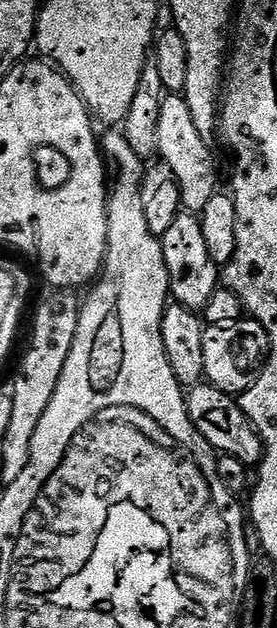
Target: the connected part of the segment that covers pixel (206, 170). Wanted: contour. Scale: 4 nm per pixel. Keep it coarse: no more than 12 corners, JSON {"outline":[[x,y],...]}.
{"outline":[[182,96],[164,97],[157,154],[196,216],[216,194],[212,147]]}

